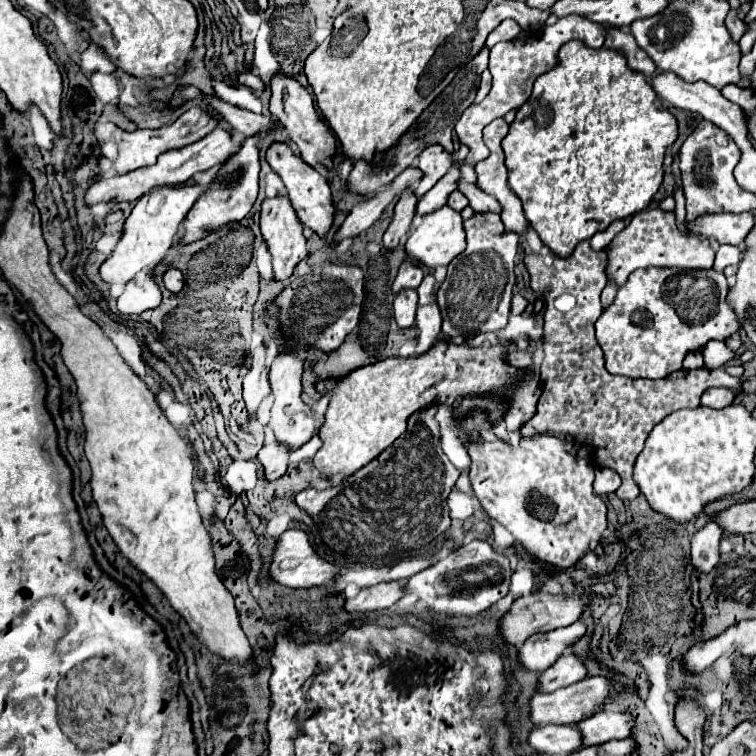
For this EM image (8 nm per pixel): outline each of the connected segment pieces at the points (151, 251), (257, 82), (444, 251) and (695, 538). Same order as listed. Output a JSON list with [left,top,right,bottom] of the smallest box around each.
[[100,186,208,284],[238,74,266,90],[406,206,466,268],[692,520,722,572]]

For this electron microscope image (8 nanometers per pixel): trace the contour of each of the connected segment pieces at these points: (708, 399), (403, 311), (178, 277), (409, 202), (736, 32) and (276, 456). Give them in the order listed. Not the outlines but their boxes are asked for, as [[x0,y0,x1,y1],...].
[[702,388,736,408],[394,288,418,328],[164,268,184,292],[384,188,418,248],[726,10,746,40],[258,438,292,480]]

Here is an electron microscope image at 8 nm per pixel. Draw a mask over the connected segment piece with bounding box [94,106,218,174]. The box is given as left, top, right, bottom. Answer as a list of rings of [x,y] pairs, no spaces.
[[[192,106],[190,110],[186,110],[174,124],[170,126],[162,126],[162,128],[156,128],[156,130],[134,130],[134,132],[124,132],[120,128],[116,128],[114,124],[102,124],[98,122],[94,126],[94,132],[98,136],[98,142],[100,144],[106,144],[108,140],[114,140],[118,144],[118,158],[112,162],[104,156],[100,156],[98,160],[98,166],[102,170],[102,174],[106,174],[106,170],[110,166],[116,168],[118,174],[126,174],[130,170],[136,170],[136,168],[142,168],[142,166],[152,166],[156,162],[156,158],[162,154],[162,152],[168,152],[168,150],[178,150],[178,148],[184,148],[192,142],[198,142],[202,140],[204,136],[208,136],[218,124],[218,118],[214,118],[206,108],[200,108],[200,106]]]

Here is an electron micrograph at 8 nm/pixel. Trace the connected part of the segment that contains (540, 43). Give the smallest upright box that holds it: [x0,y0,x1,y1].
[454,14,608,166]

